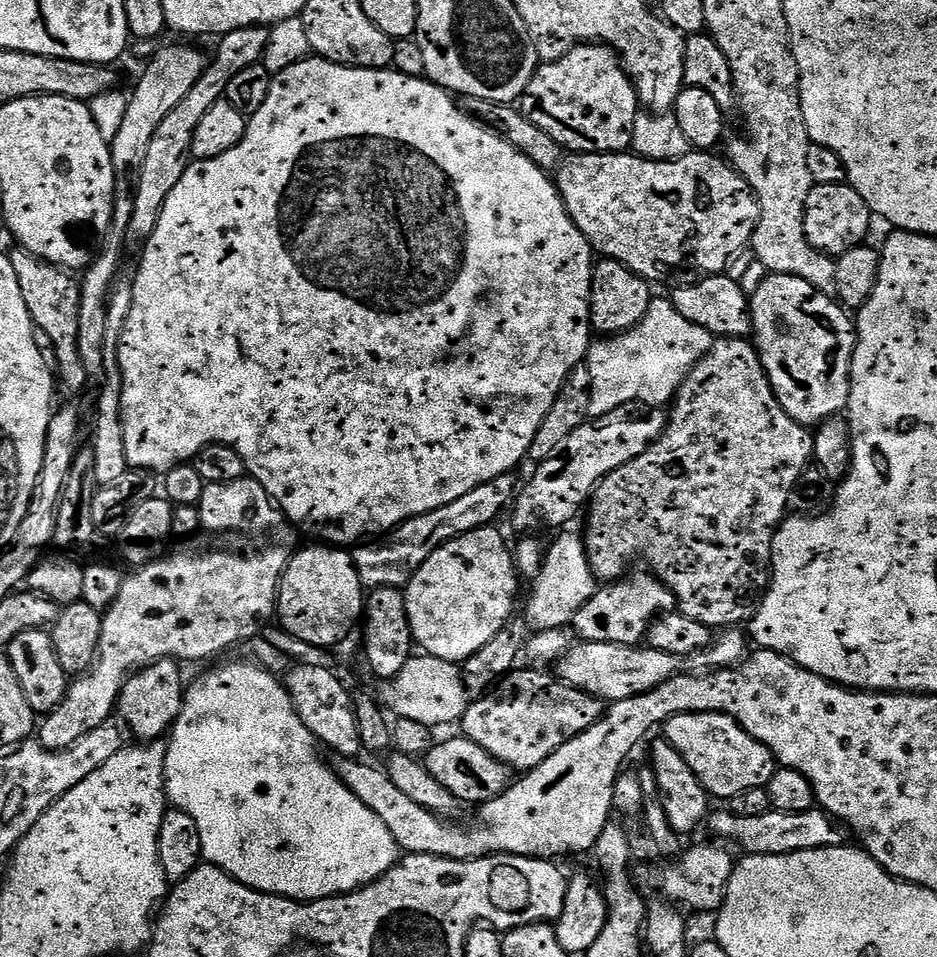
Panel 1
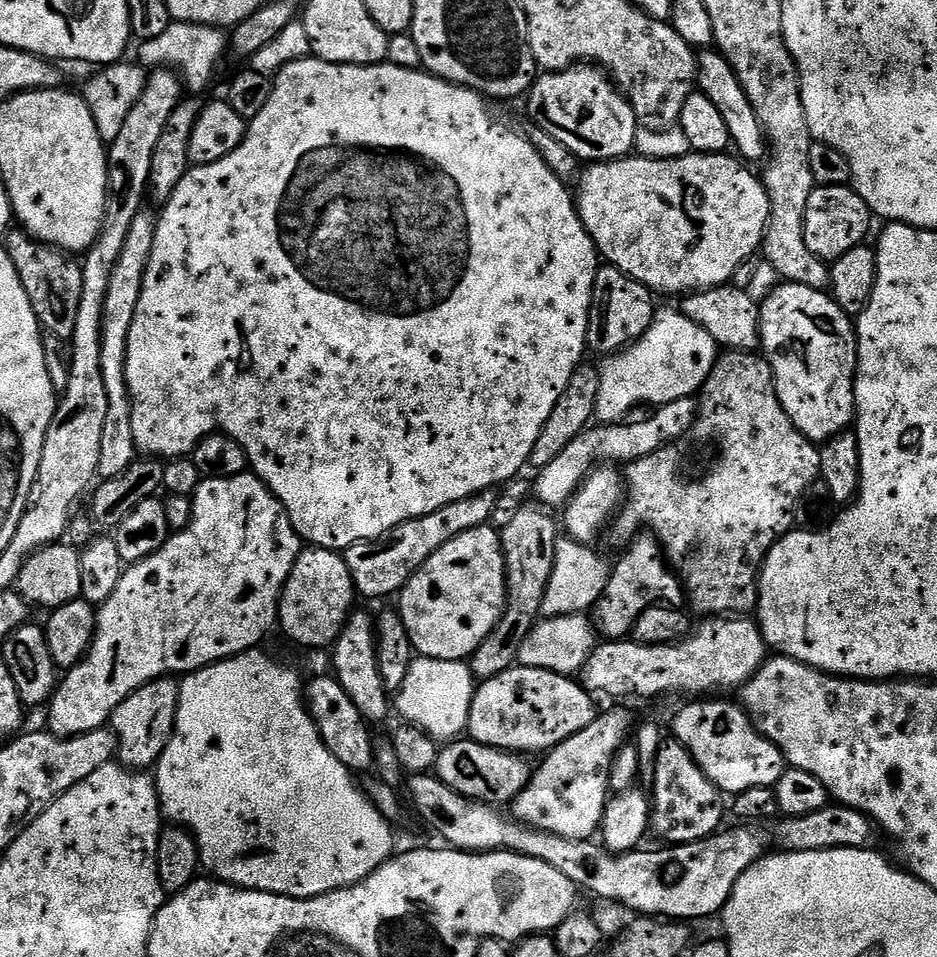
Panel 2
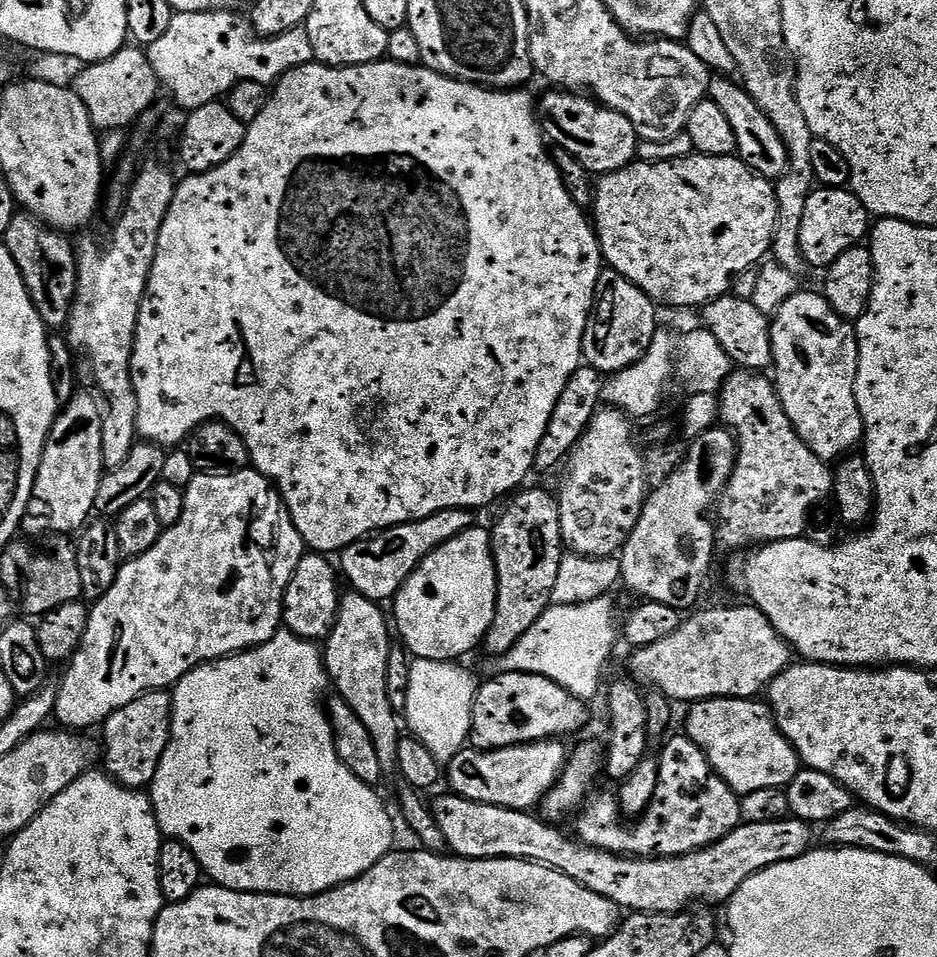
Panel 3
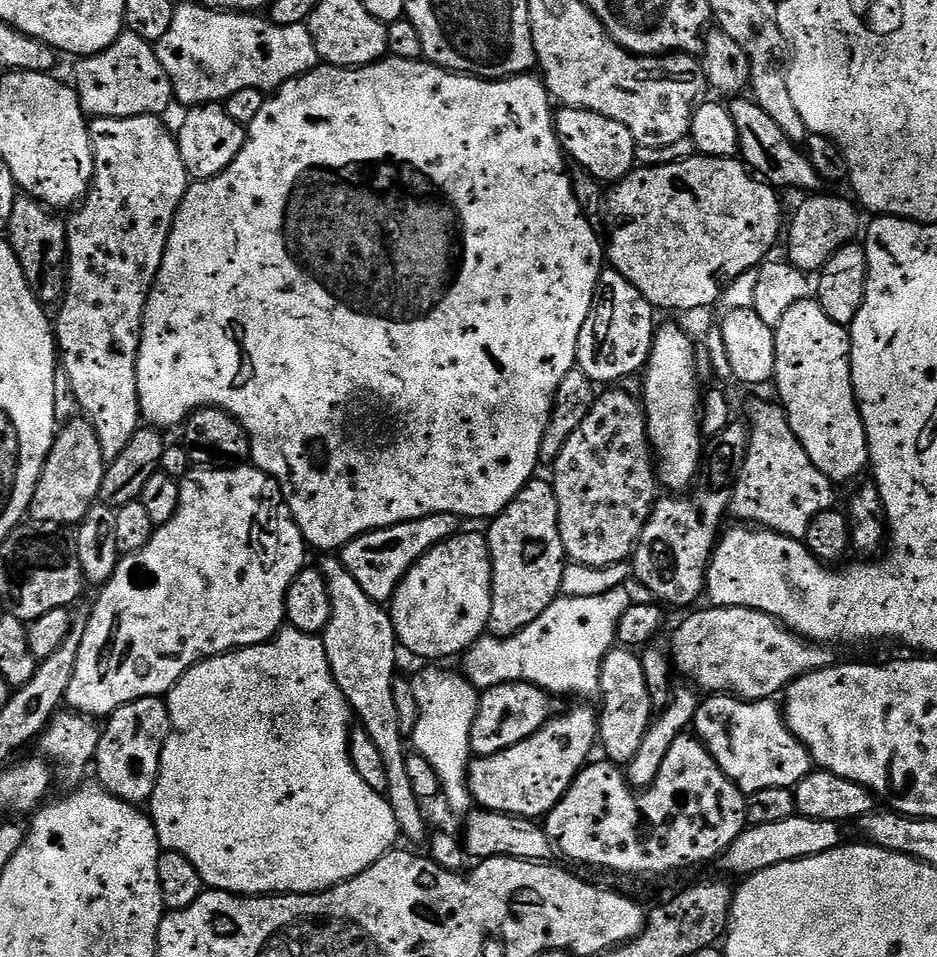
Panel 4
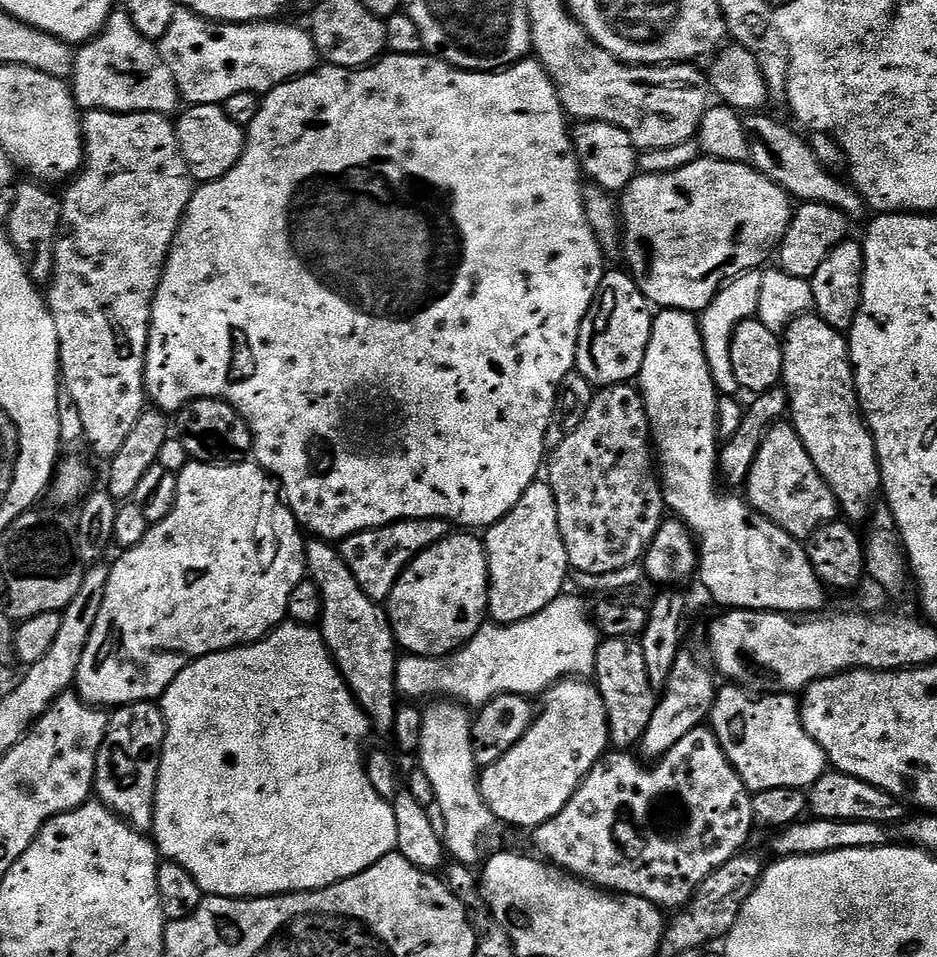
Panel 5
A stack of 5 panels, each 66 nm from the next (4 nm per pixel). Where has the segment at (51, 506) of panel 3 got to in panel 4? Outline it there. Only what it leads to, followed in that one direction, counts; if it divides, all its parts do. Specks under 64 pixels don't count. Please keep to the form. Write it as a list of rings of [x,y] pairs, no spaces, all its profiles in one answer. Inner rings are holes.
[[[83,418],[67,421],[57,431],[56,441],[42,466],[38,486],[32,495],[31,519],[65,526],[79,525],[93,504],[99,501],[105,467],[102,446],[98,446],[92,423]]]

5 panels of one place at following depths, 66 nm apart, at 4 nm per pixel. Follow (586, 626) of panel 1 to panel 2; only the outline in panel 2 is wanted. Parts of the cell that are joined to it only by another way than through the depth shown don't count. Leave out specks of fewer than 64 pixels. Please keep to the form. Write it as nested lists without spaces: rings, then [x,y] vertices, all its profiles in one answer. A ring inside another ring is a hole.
[[[637,535],[625,548],[628,549],[625,550],[624,557],[617,564],[615,562],[611,569],[605,592],[590,612],[593,629],[608,642],[631,637],[633,626],[648,608],[663,605],[665,608],[683,609],[686,604],[683,583],[670,567],[664,549],[655,536]]]

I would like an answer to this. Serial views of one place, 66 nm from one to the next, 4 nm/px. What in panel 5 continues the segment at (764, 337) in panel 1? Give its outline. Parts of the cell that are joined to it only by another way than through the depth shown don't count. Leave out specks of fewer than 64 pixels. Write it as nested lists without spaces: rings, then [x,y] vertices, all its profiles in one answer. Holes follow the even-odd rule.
[[[800,315],[783,333],[782,347],[784,349],[782,387],[788,394],[790,423],[795,428],[798,438],[802,438],[802,446],[806,446],[806,454],[810,454],[818,474],[822,474],[826,486],[830,486],[830,490],[836,495],[839,511],[849,521],[867,521],[874,507],[874,501],[882,492],[880,459],[876,456],[876,443],[872,431],[864,422],[860,399],[856,396],[856,378],[852,375],[852,357],[848,354],[845,333],[834,330],[818,315]]]

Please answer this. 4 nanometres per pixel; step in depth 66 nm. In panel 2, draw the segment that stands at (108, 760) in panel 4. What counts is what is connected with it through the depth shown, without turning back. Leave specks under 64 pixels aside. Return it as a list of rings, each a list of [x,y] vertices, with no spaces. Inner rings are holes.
[[[172,678],[152,680],[134,690],[126,702],[119,704],[110,721],[110,727],[116,734],[119,763],[133,770],[151,769],[166,750],[172,731],[176,729],[176,711],[179,705],[180,686]]]

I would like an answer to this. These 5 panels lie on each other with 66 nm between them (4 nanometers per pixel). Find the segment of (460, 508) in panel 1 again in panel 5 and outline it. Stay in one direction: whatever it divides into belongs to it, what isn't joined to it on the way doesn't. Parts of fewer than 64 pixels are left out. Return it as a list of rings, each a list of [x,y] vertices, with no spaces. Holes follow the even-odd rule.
[[[400,520],[397,524],[387,524],[381,528],[368,528],[353,536],[339,541],[338,547],[346,566],[350,566],[350,574],[358,582],[358,586],[369,598],[377,602],[387,601],[394,590],[396,579],[408,569],[408,564],[418,554],[422,554],[430,546],[445,540],[450,534],[447,520]]]

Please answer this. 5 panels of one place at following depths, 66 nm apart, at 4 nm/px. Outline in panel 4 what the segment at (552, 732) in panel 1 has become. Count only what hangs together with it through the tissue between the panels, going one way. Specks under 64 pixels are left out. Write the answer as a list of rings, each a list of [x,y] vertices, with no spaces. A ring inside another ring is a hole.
[[[521,680],[483,689],[478,696],[476,717],[470,730],[473,753],[477,757],[493,756],[530,738],[543,724],[547,724],[553,715],[552,700],[553,697],[544,689]]]

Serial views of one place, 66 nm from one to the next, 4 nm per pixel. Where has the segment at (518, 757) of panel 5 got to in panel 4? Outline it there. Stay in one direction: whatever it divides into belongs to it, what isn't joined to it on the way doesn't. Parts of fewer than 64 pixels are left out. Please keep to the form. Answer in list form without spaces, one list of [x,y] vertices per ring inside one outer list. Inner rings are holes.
[[[572,708],[560,717],[549,719],[534,735],[502,750],[493,756],[481,756],[469,763],[468,792],[473,801],[481,809],[489,812],[505,812],[511,816],[526,816],[529,818],[543,818],[566,794],[568,787],[574,782],[580,769],[589,763],[592,747],[598,744],[598,712],[592,708]]]

